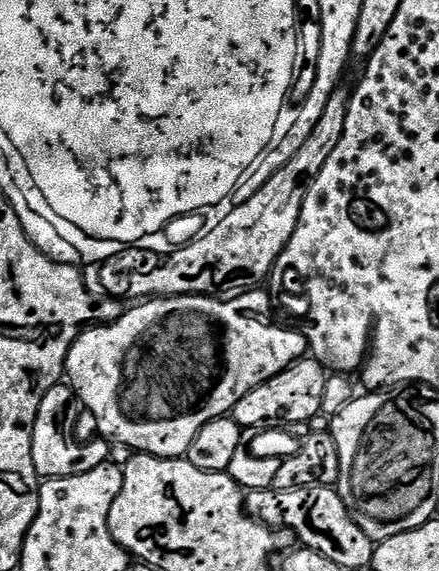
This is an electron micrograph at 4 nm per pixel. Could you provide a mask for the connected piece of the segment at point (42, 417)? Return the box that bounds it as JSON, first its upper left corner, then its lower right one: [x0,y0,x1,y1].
[31,383,113,478]

